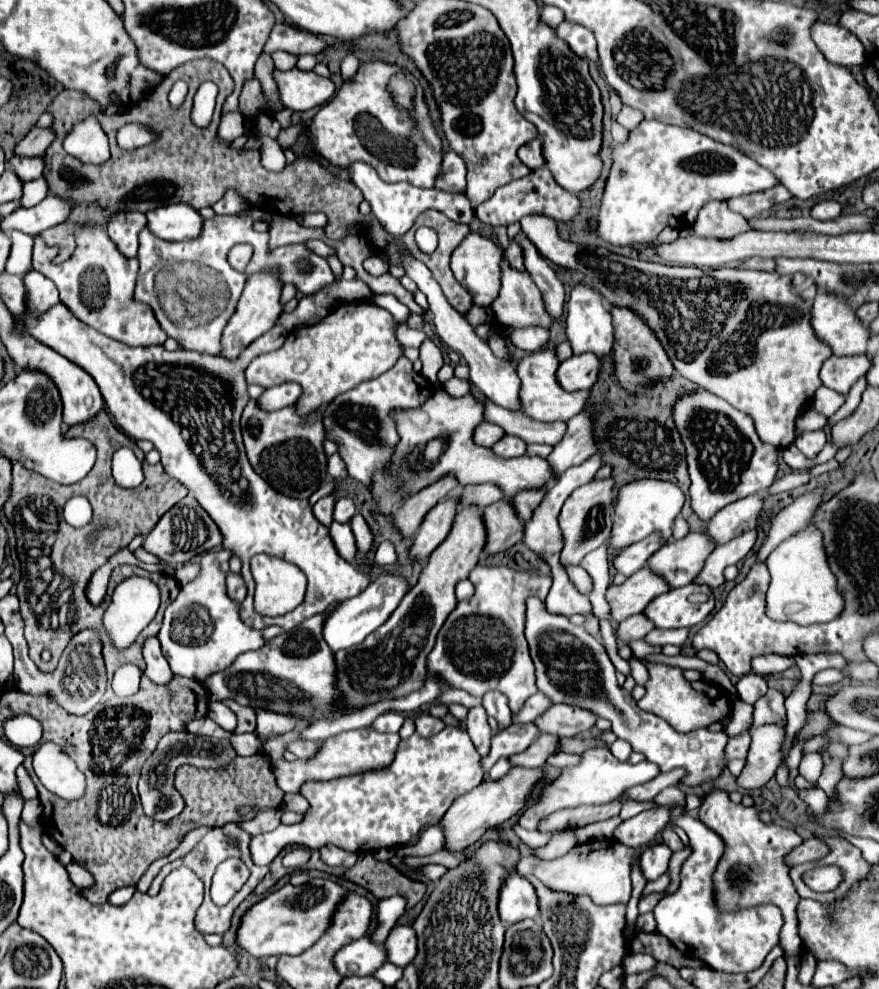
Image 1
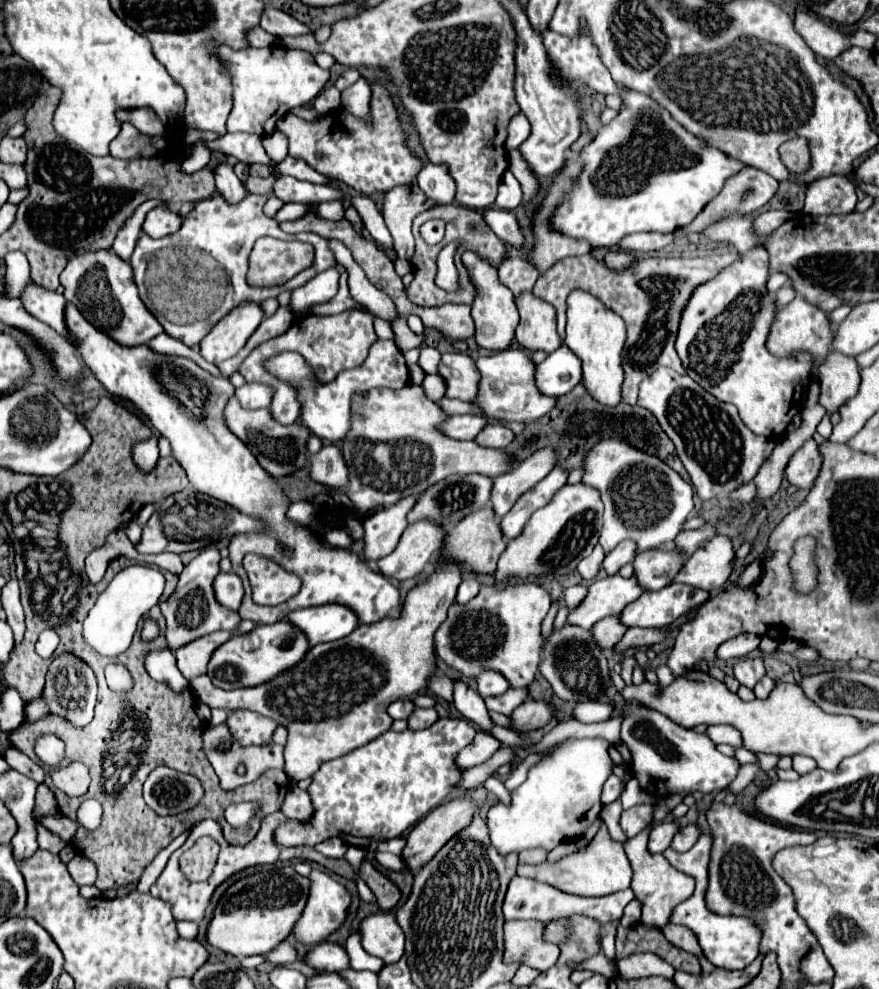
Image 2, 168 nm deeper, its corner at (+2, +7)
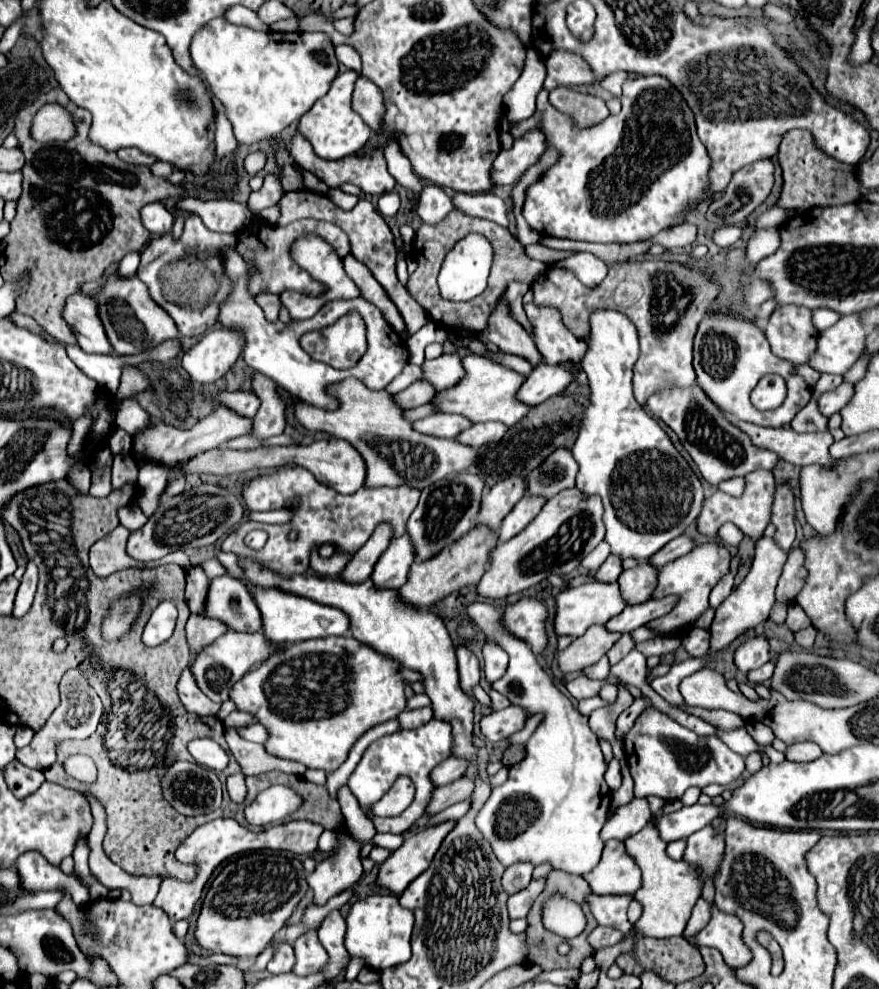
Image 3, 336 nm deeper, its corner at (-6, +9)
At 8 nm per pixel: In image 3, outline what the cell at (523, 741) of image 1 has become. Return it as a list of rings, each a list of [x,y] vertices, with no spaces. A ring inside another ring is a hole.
[[[448,757],[446,761],[442,761],[434,771],[432,771],[432,781],[434,785],[446,785],[452,783],[456,779],[462,777],[462,773],[466,773],[470,767],[470,761],[464,757]]]

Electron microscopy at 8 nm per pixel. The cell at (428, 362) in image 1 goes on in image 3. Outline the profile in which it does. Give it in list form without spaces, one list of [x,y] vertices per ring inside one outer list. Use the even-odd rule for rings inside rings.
[[[352,255],[344,257],[344,270],[346,275],[358,285],[362,297],[366,301],[374,303],[376,307],[380,307],[380,311],[384,313],[386,321],[394,327],[394,331],[400,335],[406,335],[406,323],[402,319],[400,311],[396,309],[392,299],[386,295],[386,291],[380,287],[380,283],[372,277],[372,273],[360,261],[356,261]]]

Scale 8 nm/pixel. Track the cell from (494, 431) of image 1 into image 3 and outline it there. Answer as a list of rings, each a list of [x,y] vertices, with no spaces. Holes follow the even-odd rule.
[[[436,413],[430,417],[424,417],[420,421],[414,421],[414,429],[426,435],[434,437],[456,437],[462,431],[470,429],[474,423],[466,419],[464,415],[450,415],[450,413]]]

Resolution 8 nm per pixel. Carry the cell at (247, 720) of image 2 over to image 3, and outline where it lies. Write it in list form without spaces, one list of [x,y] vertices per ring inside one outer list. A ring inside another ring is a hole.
[[[234,709],[226,719],[224,719],[224,725],[230,727],[230,729],[240,729],[240,727],[248,727],[256,723],[256,717],[252,713],[246,713],[246,711],[240,711],[240,709]]]

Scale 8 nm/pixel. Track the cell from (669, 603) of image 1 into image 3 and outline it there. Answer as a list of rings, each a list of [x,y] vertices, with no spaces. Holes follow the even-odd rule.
[[[662,597],[662,599],[648,599],[638,605],[628,605],[618,617],[612,617],[606,623],[606,629],[618,631],[618,633],[630,633],[642,625],[648,625],[650,621],[670,613],[678,603],[678,597]]]

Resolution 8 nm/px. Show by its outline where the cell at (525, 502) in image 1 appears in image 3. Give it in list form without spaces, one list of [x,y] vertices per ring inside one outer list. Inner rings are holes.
[[[510,475],[498,481],[492,487],[492,491],[488,491],[486,497],[482,497],[482,509],[476,517],[476,523],[488,525],[490,529],[498,529],[502,519],[528,491],[528,483],[524,479],[524,475]]]

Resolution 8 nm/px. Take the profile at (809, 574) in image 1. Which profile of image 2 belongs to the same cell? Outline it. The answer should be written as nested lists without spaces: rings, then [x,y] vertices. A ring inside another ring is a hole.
[[[804,537],[794,545],[794,557],[790,561],[790,569],[794,571],[796,589],[812,591],[816,587],[816,565],[814,565],[814,539]]]

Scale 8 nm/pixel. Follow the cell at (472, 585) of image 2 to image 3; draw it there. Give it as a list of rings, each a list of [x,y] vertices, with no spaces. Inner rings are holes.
[[[472,601],[466,605],[466,613],[510,655],[506,675],[492,687],[530,715],[546,715],[526,743],[526,759],[510,767],[504,785],[492,789],[490,799],[476,817],[476,825],[506,867],[518,861],[530,861],[534,865],[548,861],[554,869],[584,875],[600,861],[604,849],[600,829],[610,809],[610,791],[604,781],[606,759],[600,751],[598,737],[592,733],[588,717],[574,709],[570,699],[554,687],[552,677],[538,665],[530,647],[494,629],[500,613],[490,603]]]

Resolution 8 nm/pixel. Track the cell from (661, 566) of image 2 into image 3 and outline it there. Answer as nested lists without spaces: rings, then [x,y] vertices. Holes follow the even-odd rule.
[[[648,561],[638,563],[634,569],[626,569],[622,577],[618,577],[618,583],[628,605],[648,601],[658,585],[658,569]]]

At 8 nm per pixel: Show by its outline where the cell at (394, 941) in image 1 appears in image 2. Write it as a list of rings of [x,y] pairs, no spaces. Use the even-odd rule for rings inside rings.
[[[378,911],[364,917],[358,933],[362,947],[384,963],[396,963],[404,955],[404,931],[398,927],[392,913]]]

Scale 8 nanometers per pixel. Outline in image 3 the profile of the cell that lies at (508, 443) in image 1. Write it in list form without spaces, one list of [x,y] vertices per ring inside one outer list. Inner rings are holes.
[[[476,423],[474,427],[466,429],[466,433],[460,433],[456,439],[470,445],[470,447],[482,447],[488,443],[498,443],[508,433],[508,427],[502,423]]]

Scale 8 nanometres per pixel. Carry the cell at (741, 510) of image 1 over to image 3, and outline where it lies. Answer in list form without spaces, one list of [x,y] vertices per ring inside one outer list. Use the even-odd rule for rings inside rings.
[[[682,535],[682,537],[676,537],[674,541],[670,541],[670,545],[666,545],[666,549],[660,549],[660,551],[650,559],[650,563],[654,563],[656,567],[664,567],[666,563],[676,561],[678,557],[684,557],[684,555],[690,553],[692,549],[694,549],[694,539],[688,537],[688,535]]]

